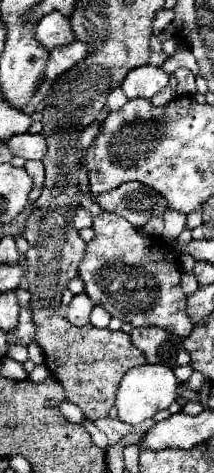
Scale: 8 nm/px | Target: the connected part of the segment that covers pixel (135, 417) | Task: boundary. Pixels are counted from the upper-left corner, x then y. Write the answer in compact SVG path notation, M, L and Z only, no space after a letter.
M140 365L130 369L118 387L116 393L116 409L118 409L118 419L124 423L142 423L144 419L150 419L156 415L156 411L168 409L170 403L176 399L176 387L178 387L178 379L172 373L170 367L166 365Z

